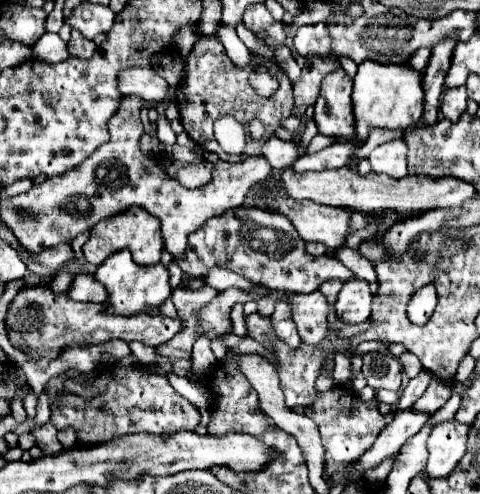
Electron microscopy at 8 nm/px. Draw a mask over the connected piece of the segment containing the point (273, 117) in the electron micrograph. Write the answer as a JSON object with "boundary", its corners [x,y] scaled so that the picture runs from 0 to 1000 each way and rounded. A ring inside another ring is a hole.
{"boundary":[[[417,73],[417,81],[408,85],[404,101],[392,113],[392,142],[379,158],[379,166],[371,174],[371,190],[367,190],[375,247],[379,247],[383,263],[392,267],[392,275],[417,300],[429,300],[438,287],[446,287],[442,247],[458,235],[479,231],[508,255],[525,239],[542,239],[554,259],[550,283],[558,283],[571,275],[571,263],[583,259],[588,243],[608,231],[608,219],[613,219],[608,170],[596,158],[596,150],[583,142],[583,134],[571,130],[571,146],[567,146],[583,162],[583,178],[563,198],[546,198],[533,190],[529,178],[521,178],[521,166],[517,166],[521,146],[525,146],[525,138],[492,138],[483,130],[483,121],[471,113],[467,93],[446,73]]]}

